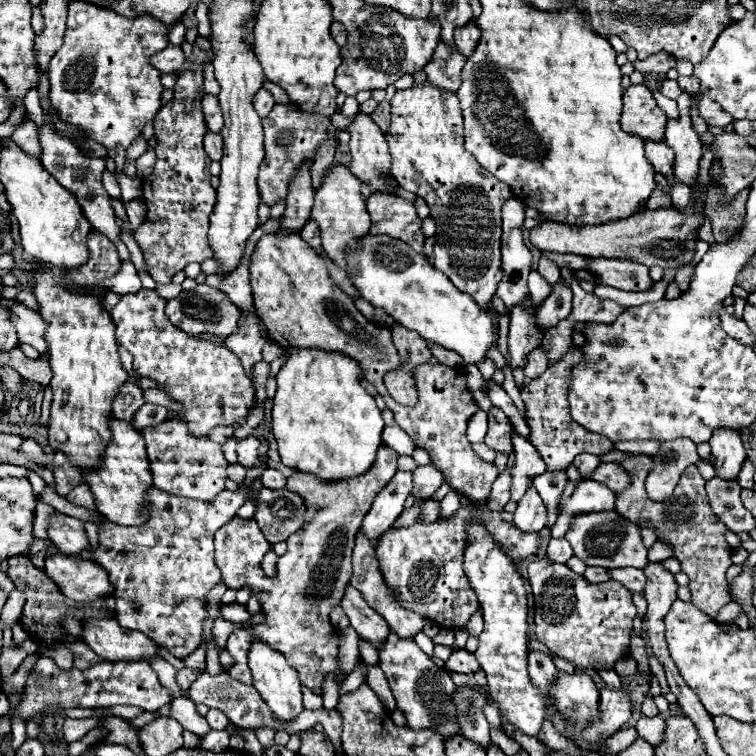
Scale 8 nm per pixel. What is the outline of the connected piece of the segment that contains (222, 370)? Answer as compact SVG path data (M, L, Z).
M141 289L139 293L123 295L109 311L117 341L133 355L135 373L159 381L159 387L183 405L183 413L177 417L187 419L195 437L207 437L207 431L217 425L243 423L255 405L255 391L239 359L227 347L195 339L167 323L165 305L167 301L157 291Z

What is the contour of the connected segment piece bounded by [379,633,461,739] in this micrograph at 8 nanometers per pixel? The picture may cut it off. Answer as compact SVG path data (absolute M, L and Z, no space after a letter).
M395 633L387 637L387 643L379 649L379 667L383 669L393 697L397 701L397 709L405 715L407 727L411 729L433 729L441 737L451 739L461 735L457 705L453 703L455 683L447 675L445 669L439 669L427 653L419 649L413 639L401 639Z

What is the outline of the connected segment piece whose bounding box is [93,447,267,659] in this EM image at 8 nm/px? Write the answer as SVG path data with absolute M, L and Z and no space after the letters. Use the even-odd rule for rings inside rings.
M267 447L259 449L259 461L247 469L247 477L243 479L237 491L223 490L211 503L203 503L197 499L179 499L171 493L163 493L159 489L151 489L151 519L139 527L115 527L113 523L103 521L99 527L101 547L93 551L95 561L107 571L111 585L115 587L115 609L117 621L125 629L141 631L155 643L167 647L177 659L191 655L203 643L203 621L207 617L205 609L205 593L219 583L219 569L213 561L213 535L225 523L229 523L237 509L247 501L251 493L251 485L265 471L267 463Z

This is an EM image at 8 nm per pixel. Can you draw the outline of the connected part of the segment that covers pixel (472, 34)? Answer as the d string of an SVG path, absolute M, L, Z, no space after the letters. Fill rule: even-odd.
M473 21L467 27L461 27L459 31L455 31L455 45L457 45L459 53L465 59L469 59L473 55L475 47L479 43L479 37L481 37L481 31L479 31L479 27Z

